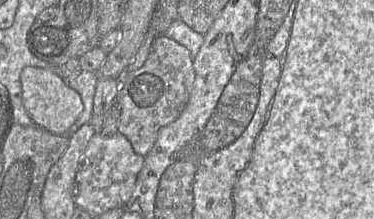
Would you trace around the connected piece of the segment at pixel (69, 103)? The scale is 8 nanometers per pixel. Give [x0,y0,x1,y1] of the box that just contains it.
[20,66,84,135]

